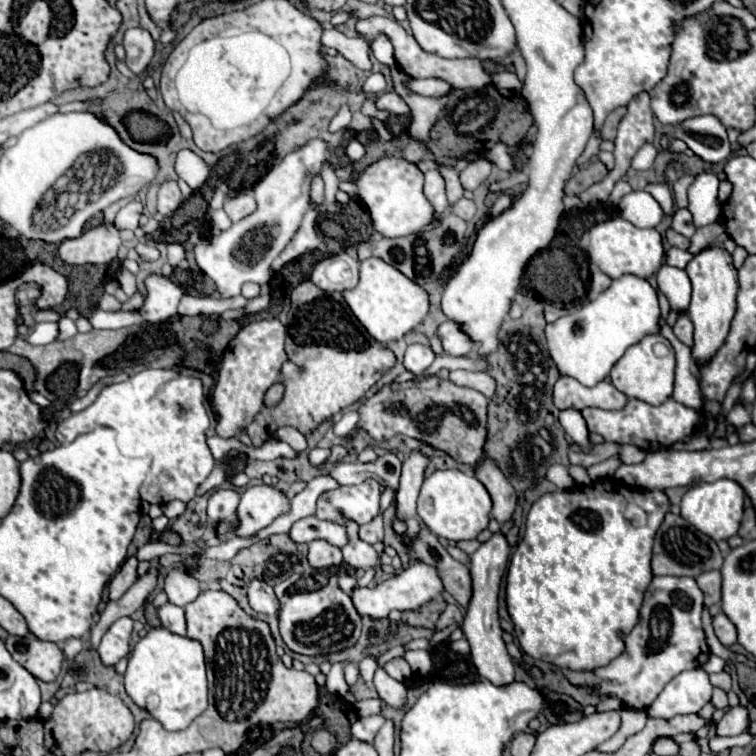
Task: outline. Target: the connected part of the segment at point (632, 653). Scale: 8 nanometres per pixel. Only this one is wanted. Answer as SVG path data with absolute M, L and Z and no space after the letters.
M654 576L644 594L640 620L626 636L624 648L608 666L586 672L562 670L562 674L576 688L586 688L600 698L618 698L626 708L646 710L664 684L684 670L700 668L710 656L702 630L702 592L696 580L686 576Z

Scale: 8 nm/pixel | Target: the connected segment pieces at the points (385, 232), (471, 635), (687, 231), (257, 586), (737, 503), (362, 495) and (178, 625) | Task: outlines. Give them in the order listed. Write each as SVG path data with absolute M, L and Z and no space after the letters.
M386 156L370 164L358 178L358 196L368 206L374 230L386 238L398 238L420 232L432 220L434 212L432 204L422 194L422 184L424 184L424 174L418 170L416 164L404 158Z
M502 532L492 534L490 540L480 544L480 548L470 556L470 576L474 582L474 596L470 600L466 618L462 622L462 630L470 642L472 662L478 674L498 686L506 686L514 682L514 664L506 652L502 640L502 628L498 622L498 590L508 564L508 556L510 556L510 544Z
M676 210L674 218L672 218L672 228L676 232L680 232L682 236L690 238L694 232L696 232L696 226L692 224L692 214L690 210Z
M252 580L248 588L248 600L250 600L250 606L260 614L274 616L280 610L280 600L276 598L272 586L268 586L262 580Z
M716 480L716 482L702 482L696 486L690 486L688 492L682 496L680 502L680 516L684 520L688 520L690 524L694 524L694 528L698 528L700 532L706 532L706 536L710 536L712 540L728 540L730 536L734 536L740 528L740 520L742 520L742 512L744 512L744 490L738 482L734 480Z
M364 480L358 486L326 490L318 496L316 516L336 524L344 524L344 520L354 520L360 526L368 524L380 514L380 492L382 490L376 480Z
M164 604L162 608L158 608L158 616L160 622L166 630L184 636L186 634L186 620L184 620L184 608L178 608L174 604Z

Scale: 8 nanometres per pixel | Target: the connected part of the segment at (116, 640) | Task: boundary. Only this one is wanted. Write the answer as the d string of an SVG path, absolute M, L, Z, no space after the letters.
M122 616L102 636L98 652L100 652L100 658L106 666L116 664L120 658L124 658L128 654L132 628L134 628L134 620L130 616Z

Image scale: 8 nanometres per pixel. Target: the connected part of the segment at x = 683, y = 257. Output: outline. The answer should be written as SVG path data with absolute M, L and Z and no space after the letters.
M670 248L666 252L666 264L676 266L676 268L684 268L690 262L690 258L692 258L692 254L686 252L686 250L674 250L674 248Z

